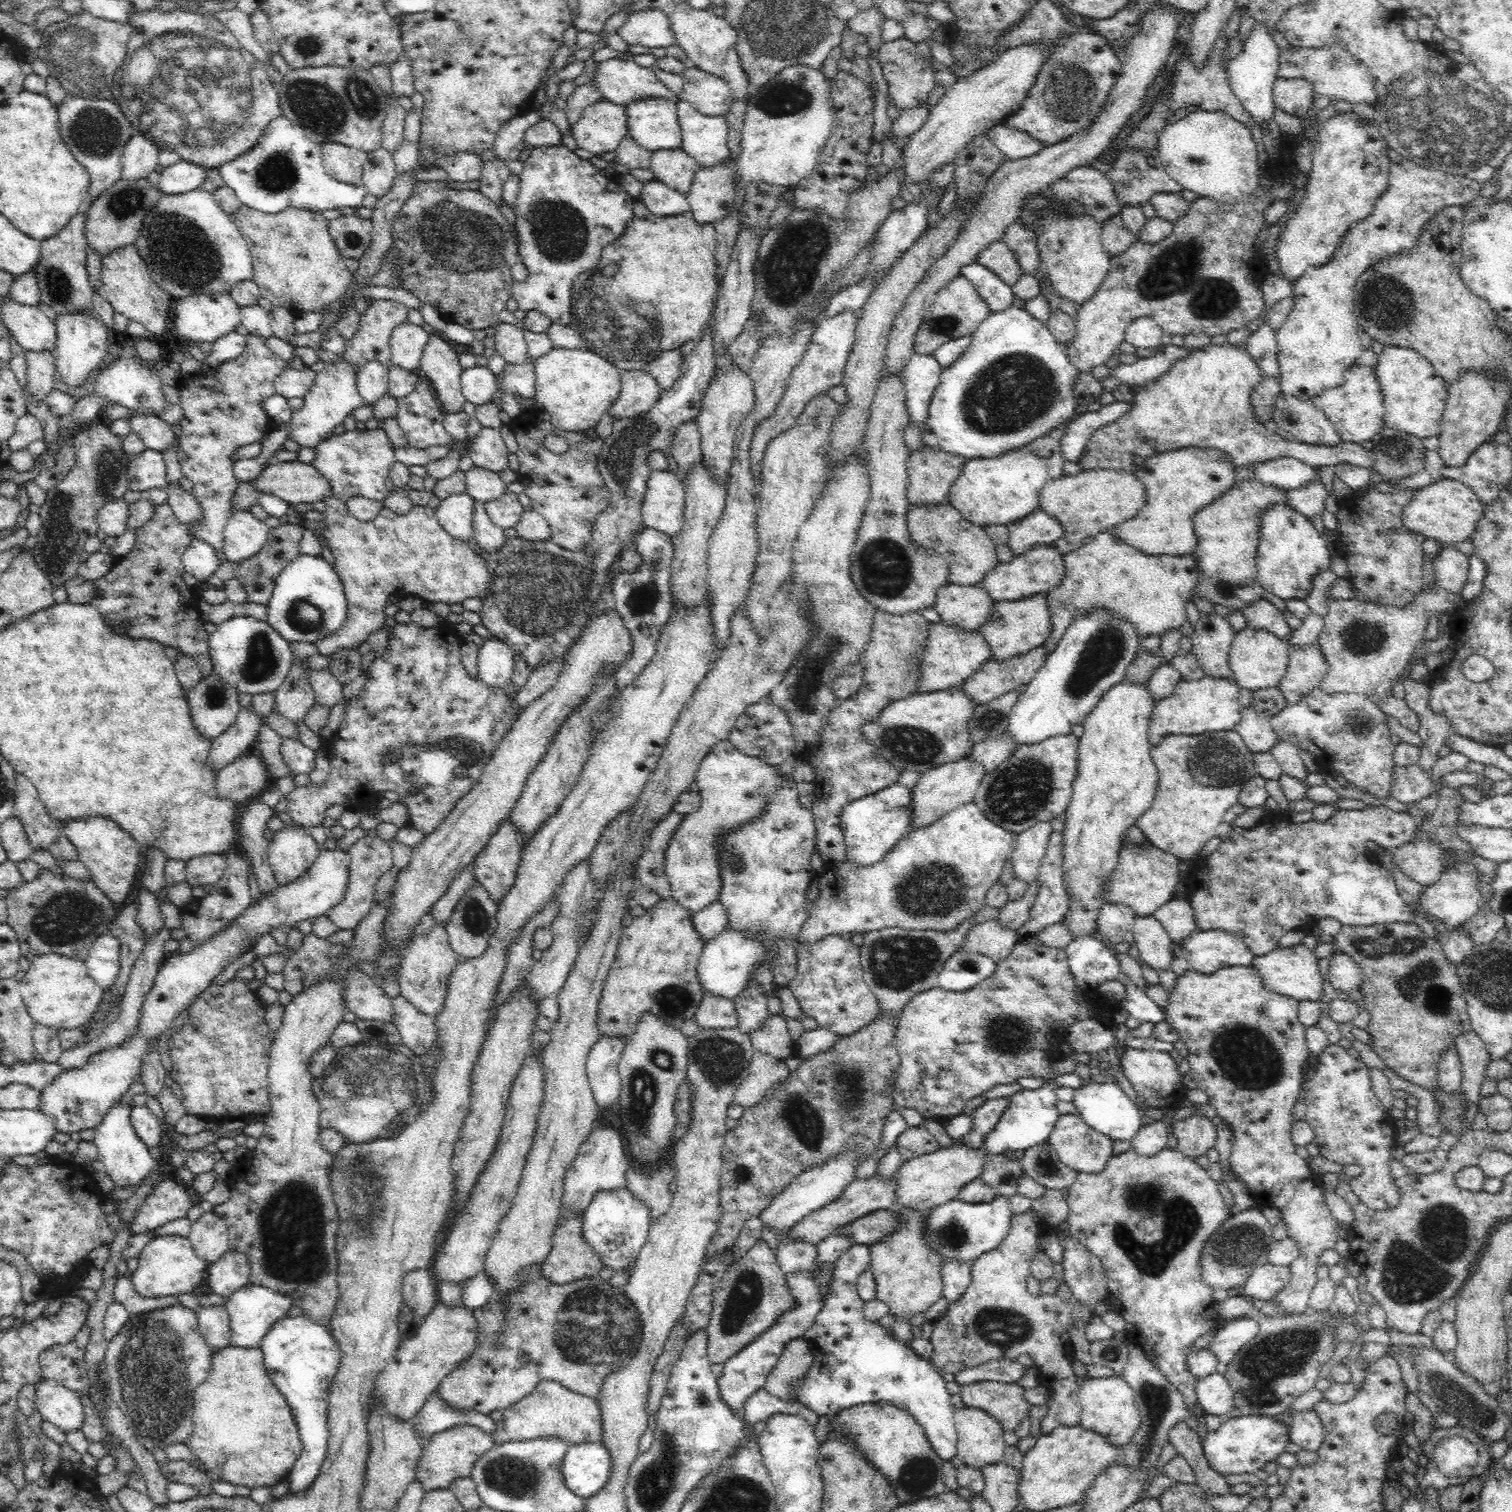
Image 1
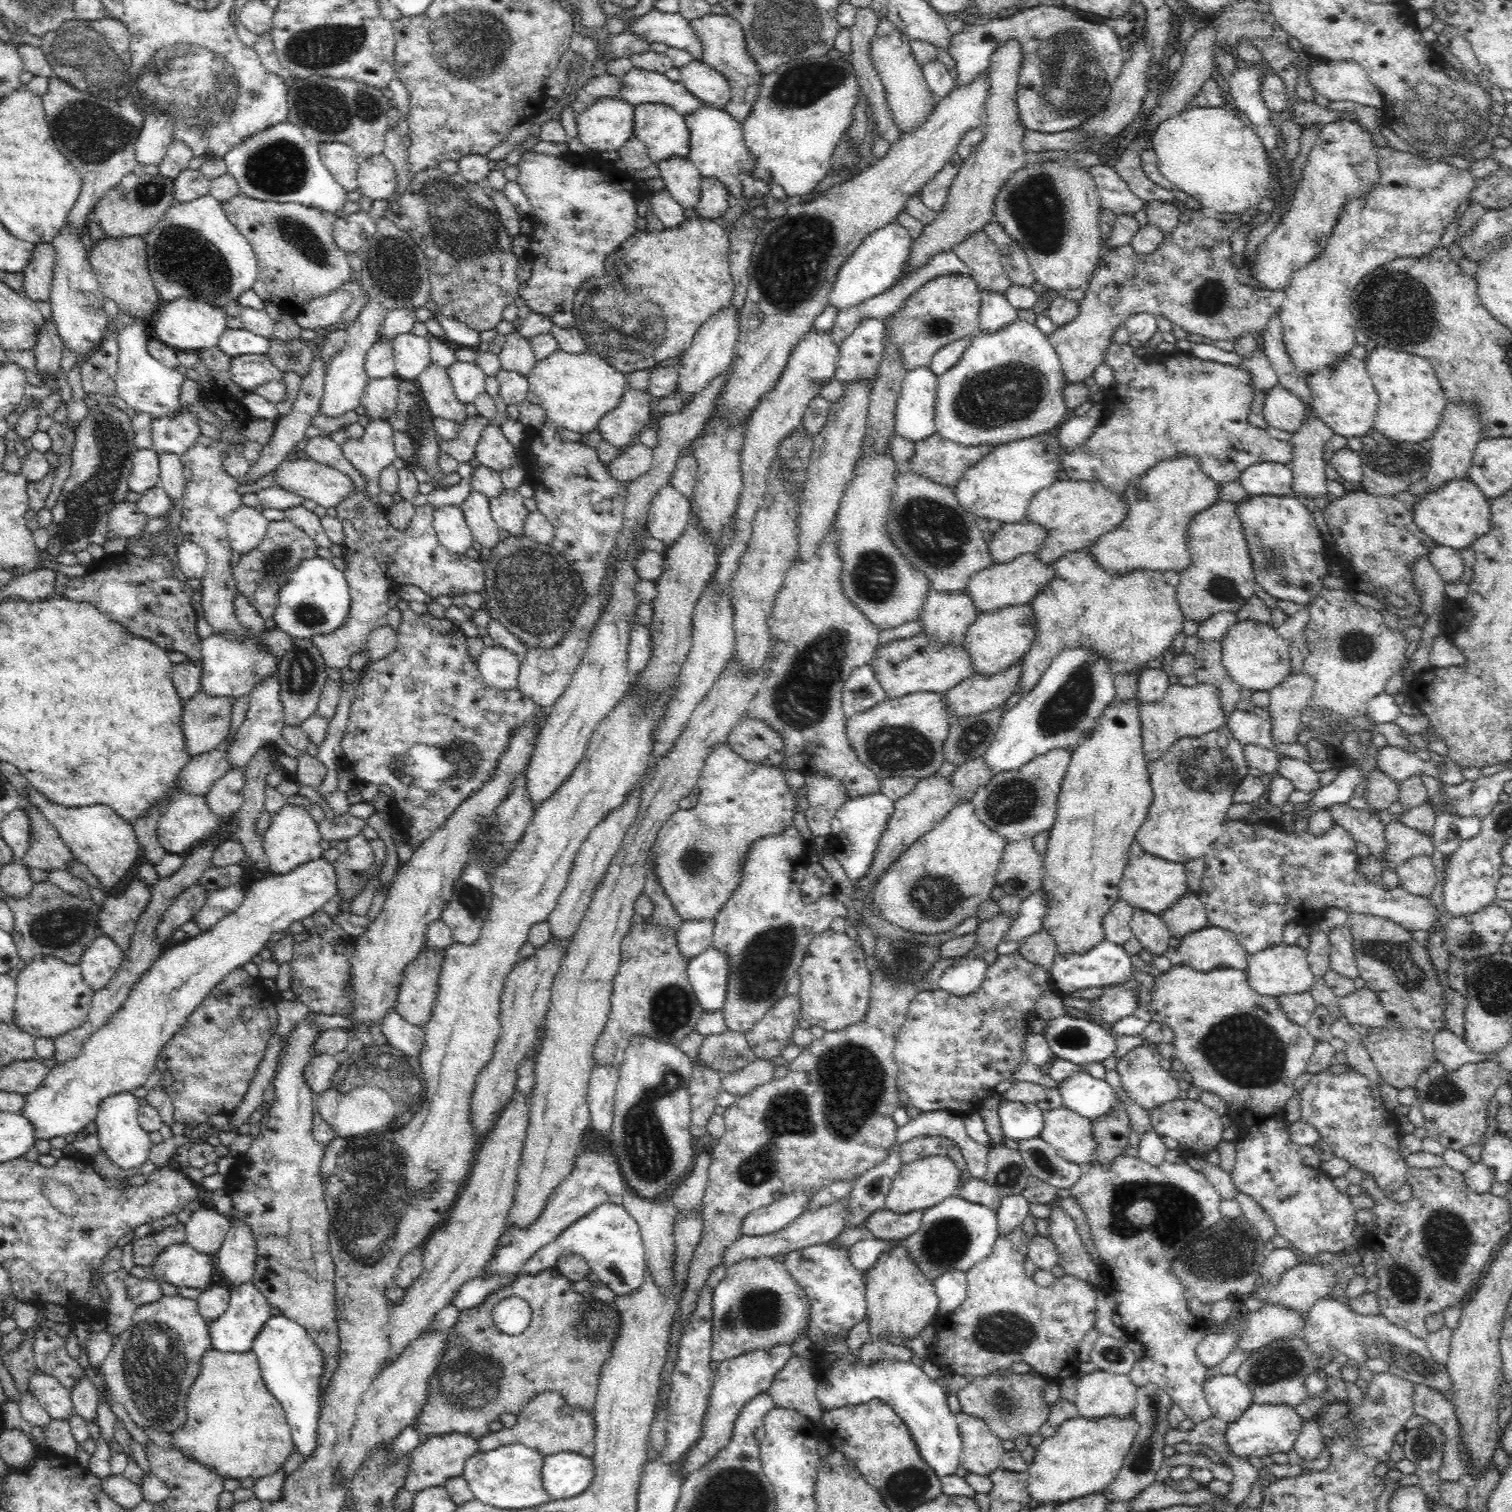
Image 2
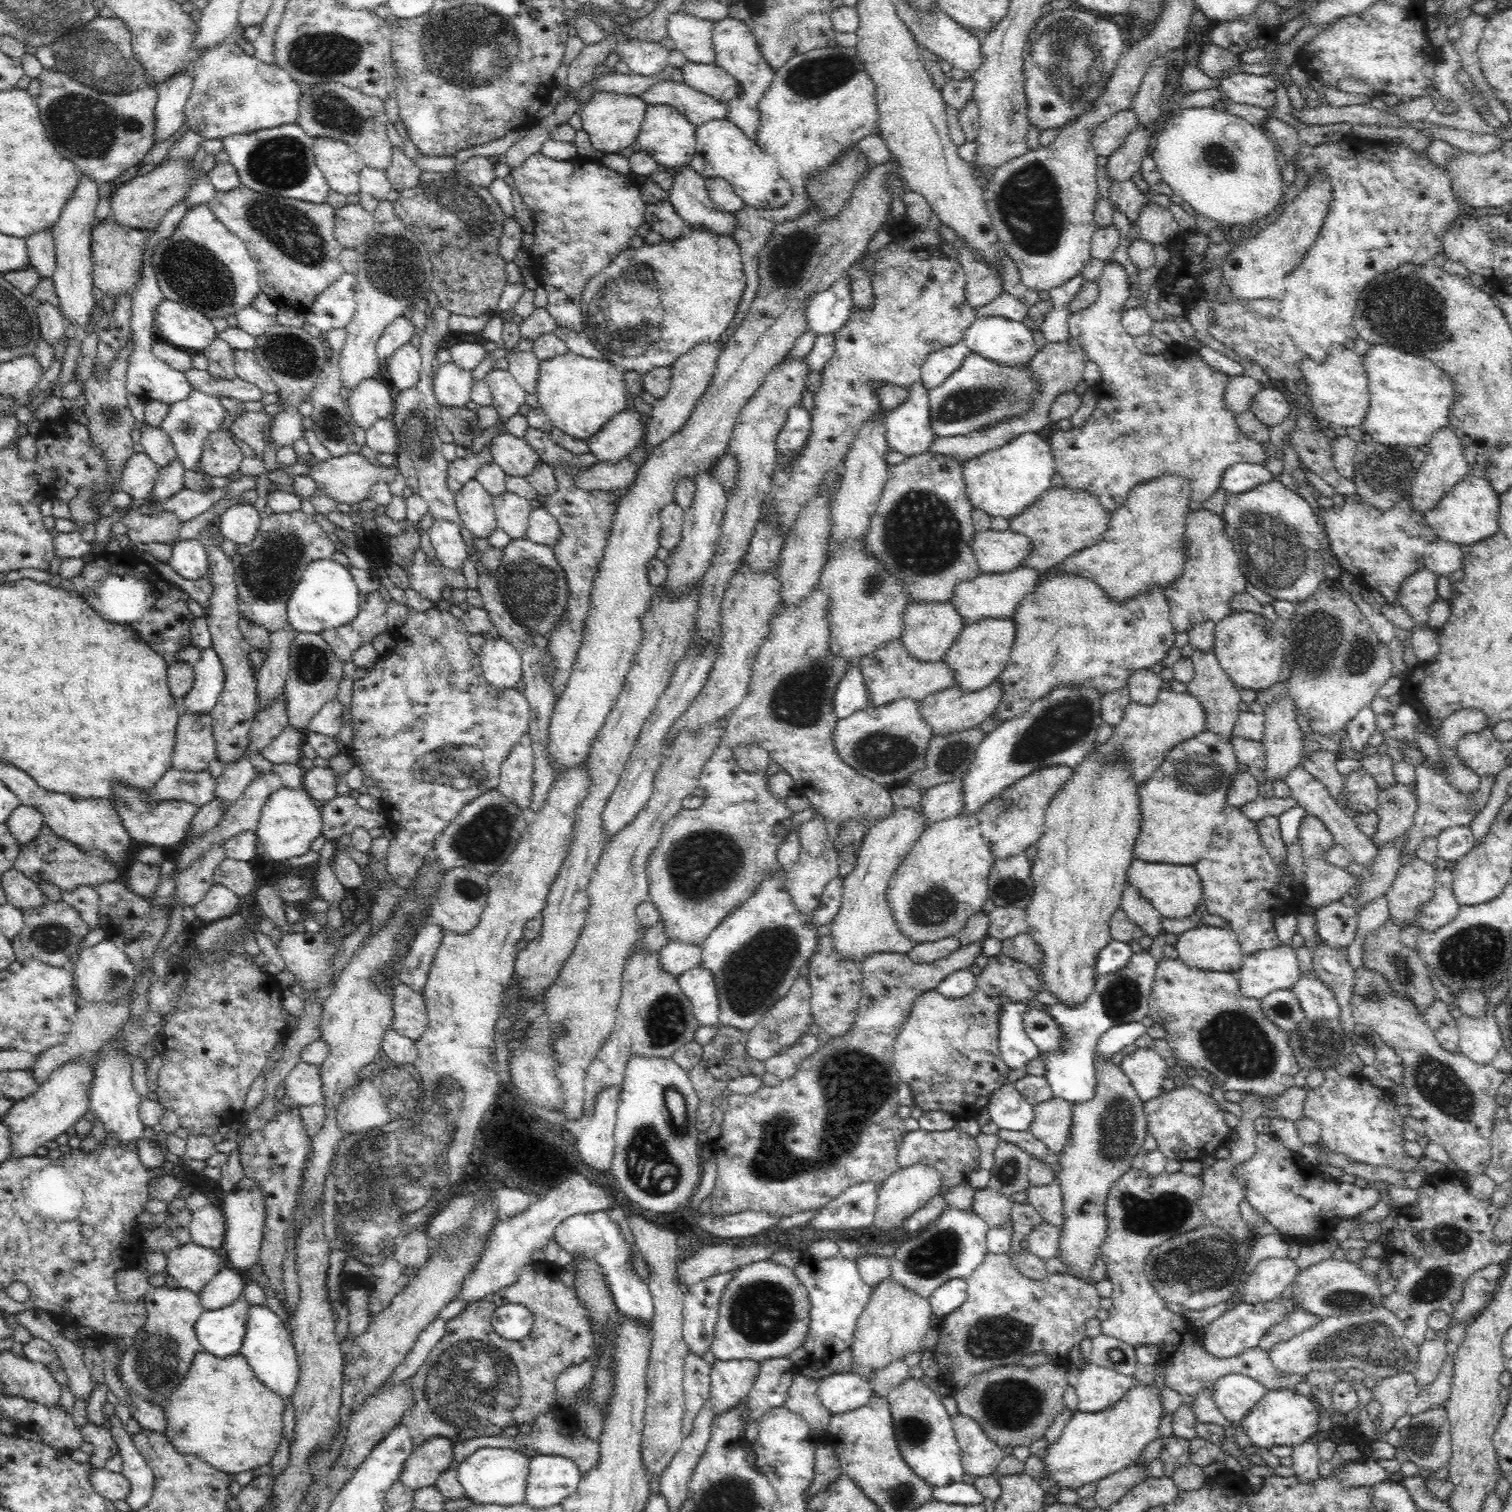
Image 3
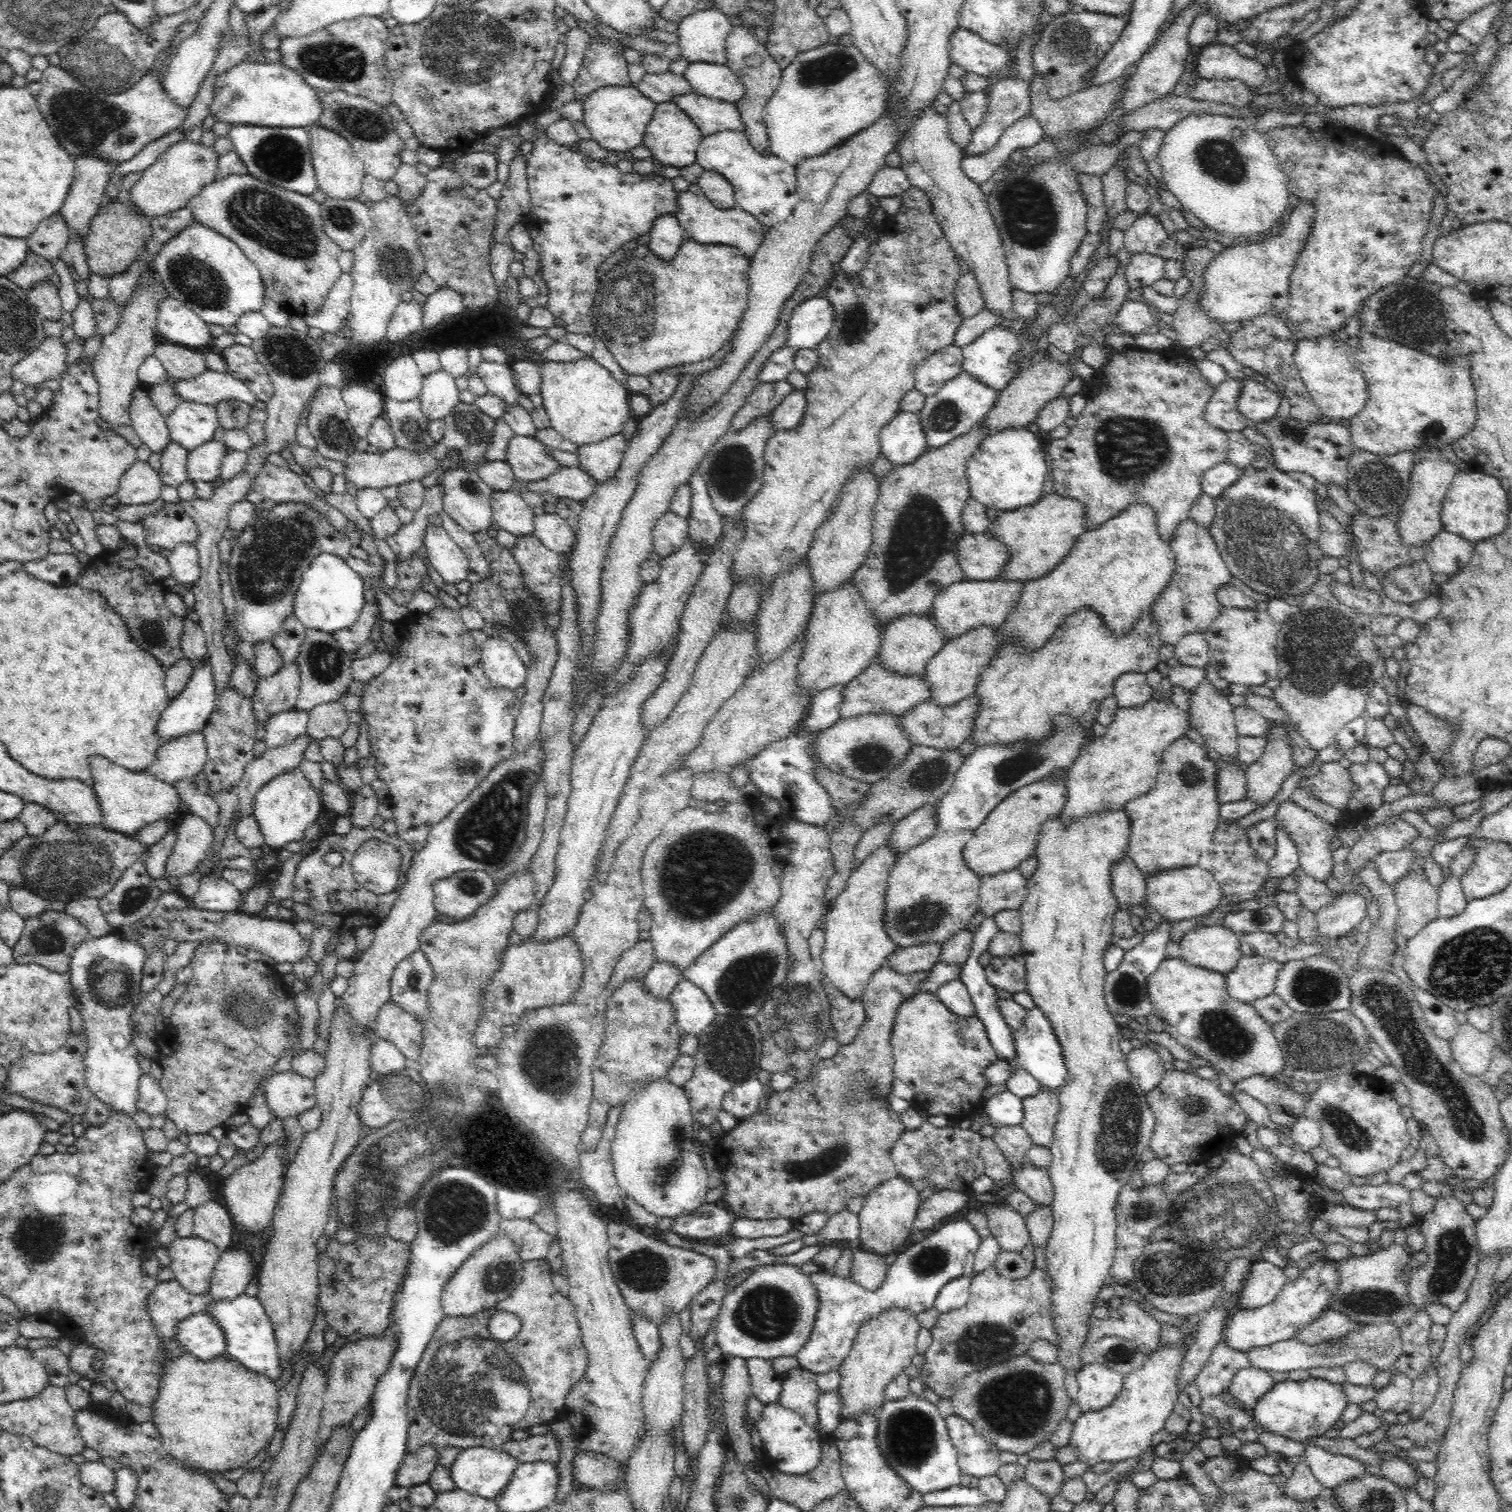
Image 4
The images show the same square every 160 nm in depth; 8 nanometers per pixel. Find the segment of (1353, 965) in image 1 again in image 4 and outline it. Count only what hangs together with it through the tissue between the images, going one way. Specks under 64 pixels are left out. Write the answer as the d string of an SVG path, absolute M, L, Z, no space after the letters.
M1296 866L1294 872L1290 875L1295 878L1297 883L1296 895L1303 902L1303 905L1308 907L1308 910L1316 913L1320 908L1334 900L1335 897L1328 891L1323 881L1318 881L1309 874L1306 874L1302 867Z

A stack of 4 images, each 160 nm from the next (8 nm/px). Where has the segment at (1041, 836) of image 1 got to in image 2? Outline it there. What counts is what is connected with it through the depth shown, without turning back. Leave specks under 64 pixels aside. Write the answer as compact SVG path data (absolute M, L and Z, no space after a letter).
M1022 839L1020 842L1008 843L996 872L994 887L1000 887L1005 895L1017 896L1022 902L1041 889L1042 864L1042 856L1033 847L1032 840Z

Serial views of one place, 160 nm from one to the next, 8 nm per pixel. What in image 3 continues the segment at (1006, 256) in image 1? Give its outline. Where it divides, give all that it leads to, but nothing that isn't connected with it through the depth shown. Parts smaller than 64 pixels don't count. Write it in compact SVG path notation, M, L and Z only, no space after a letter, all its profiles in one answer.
M940 228L940 237L944 242L958 249L957 262L962 266L967 284L964 285L967 304L976 310L995 300L1002 292L997 274L987 264L979 262L971 250L950 228Z

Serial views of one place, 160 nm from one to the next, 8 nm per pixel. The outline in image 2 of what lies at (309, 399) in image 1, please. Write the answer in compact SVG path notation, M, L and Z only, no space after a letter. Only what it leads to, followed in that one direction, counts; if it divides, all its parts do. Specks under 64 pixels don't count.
M385 216L375 217L375 223L376 236L358 252L358 258L362 261L362 269L358 274L364 293L368 296L367 304L358 317L347 324L346 342L340 352L333 356L328 372L325 372L323 397L318 413L332 418L340 418L359 406L360 396L370 380L364 369L365 358L376 342L377 332L386 314L392 309L415 311L431 301L429 266L424 251Z

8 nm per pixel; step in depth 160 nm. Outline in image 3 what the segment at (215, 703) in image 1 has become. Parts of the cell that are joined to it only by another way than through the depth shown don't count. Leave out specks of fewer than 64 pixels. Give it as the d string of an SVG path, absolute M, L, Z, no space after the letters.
M208 713L180 714L170 770L204 772L215 759L213 721Z

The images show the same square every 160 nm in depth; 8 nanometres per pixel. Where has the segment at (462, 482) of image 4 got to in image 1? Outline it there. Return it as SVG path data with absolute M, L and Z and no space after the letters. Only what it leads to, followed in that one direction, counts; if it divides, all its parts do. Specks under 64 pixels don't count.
M474 501L472 528L474 540L482 551L486 550L491 554L504 546L507 538L504 529L492 522L482 501Z

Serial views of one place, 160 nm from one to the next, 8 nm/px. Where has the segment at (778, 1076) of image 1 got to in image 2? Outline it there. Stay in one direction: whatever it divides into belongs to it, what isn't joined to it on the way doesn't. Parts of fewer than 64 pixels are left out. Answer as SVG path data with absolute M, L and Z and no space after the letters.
M757 1058L741 1070L730 1072L728 1076L724 1076L721 1080L721 1087L733 1096L742 1096L752 1088L770 1081L774 1068L770 1061Z

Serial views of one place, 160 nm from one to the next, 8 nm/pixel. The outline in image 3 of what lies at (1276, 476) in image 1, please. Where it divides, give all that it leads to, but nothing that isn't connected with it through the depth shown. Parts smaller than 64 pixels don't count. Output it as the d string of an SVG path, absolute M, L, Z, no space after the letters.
M1238 462L1224 470L1218 490L1228 495L1236 495L1258 486L1268 483L1275 476L1264 465L1251 462Z

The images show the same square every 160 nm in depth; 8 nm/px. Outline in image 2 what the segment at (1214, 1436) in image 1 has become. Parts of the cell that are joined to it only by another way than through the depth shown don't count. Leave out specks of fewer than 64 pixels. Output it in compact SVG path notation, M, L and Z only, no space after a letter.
M1252 1403L1236 1421L1228 1426L1226 1440L1229 1451L1242 1458L1248 1456L1260 1458L1280 1452L1287 1453L1293 1448L1305 1421L1304 1417L1296 1413L1294 1406L1279 1403L1265 1405Z

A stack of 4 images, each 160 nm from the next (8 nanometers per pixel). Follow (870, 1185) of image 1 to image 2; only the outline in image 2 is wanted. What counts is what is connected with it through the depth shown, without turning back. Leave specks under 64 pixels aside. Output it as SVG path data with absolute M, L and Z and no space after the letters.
M844 1202L838 1204L831 1204L826 1208L819 1208L814 1211L806 1211L801 1216L798 1216L791 1224L782 1228L775 1234L768 1234L763 1236L741 1236L739 1240L728 1246L723 1258L721 1259L720 1266L726 1269L742 1260L756 1260L756 1257L768 1257L775 1259L780 1254L788 1255L792 1251L801 1248L808 1248L815 1244L828 1244L835 1240L844 1229Z

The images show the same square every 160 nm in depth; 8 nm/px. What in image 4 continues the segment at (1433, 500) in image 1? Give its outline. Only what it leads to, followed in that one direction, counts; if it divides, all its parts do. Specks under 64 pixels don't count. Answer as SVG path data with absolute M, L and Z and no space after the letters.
M1468 470L1455 474L1443 502L1441 524L1444 531L1460 534L1464 539L1477 543L1504 532L1505 526L1508 524L1508 516L1509 494L1497 478Z

